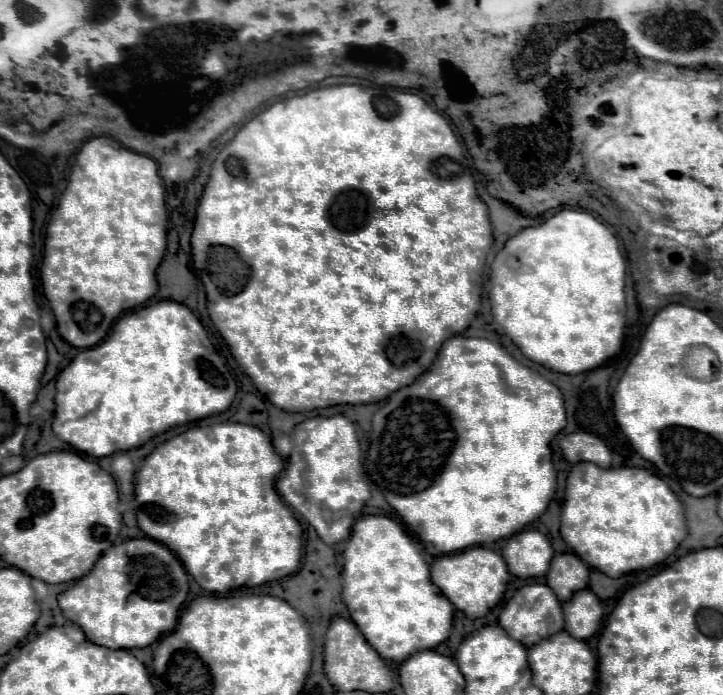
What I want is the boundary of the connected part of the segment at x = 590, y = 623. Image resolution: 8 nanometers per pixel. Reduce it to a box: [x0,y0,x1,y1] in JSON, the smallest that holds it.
[563,588,603,640]

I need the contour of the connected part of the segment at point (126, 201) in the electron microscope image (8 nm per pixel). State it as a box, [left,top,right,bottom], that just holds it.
[41,136,165,348]

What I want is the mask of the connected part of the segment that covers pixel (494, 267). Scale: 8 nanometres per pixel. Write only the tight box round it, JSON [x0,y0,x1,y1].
[491,210,626,374]

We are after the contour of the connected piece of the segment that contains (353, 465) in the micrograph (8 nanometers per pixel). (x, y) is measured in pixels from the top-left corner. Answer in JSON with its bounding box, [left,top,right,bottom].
[275,414,371,544]

